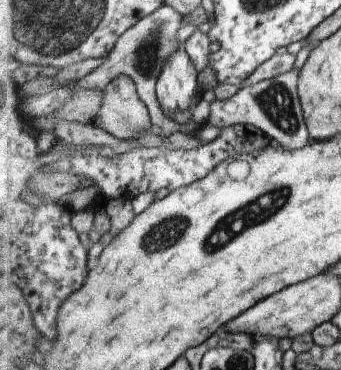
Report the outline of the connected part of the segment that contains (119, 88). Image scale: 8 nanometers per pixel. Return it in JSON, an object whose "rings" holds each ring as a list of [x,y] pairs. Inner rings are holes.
{"rings":[[[128,75],[113,79],[104,91],[103,107],[98,115],[108,133],[118,139],[129,139],[155,129],[149,109],[141,101],[135,81]]]}

